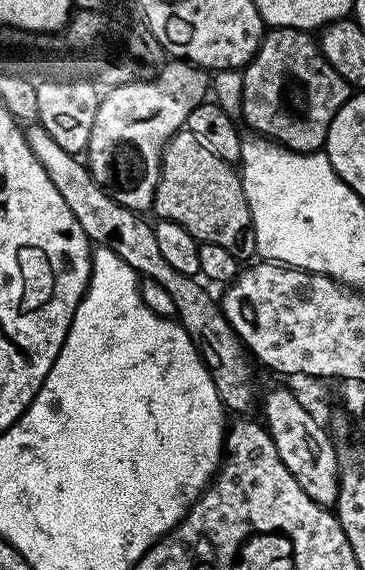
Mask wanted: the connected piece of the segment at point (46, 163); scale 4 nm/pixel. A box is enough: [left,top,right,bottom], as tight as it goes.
[25,122,256,414]

